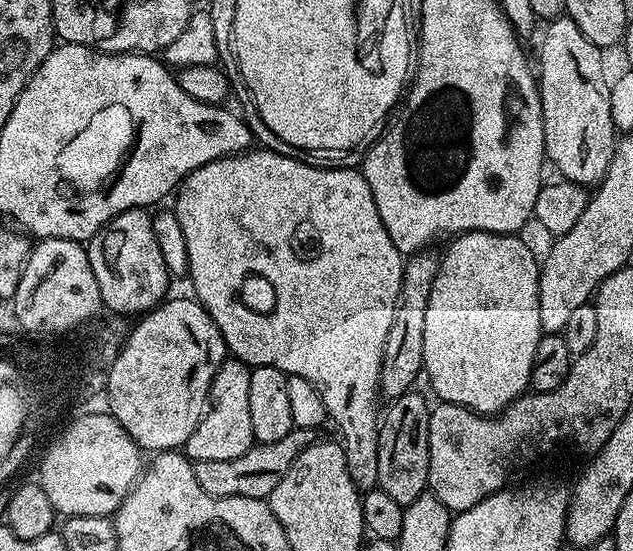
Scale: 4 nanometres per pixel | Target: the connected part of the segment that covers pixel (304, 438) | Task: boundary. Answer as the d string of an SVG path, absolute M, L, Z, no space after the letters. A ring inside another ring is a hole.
M295 428L276 440L272 444L263 442L255 444L244 452L244 456L236 456L236 460L200 460L194 463L196 481L204 492L212 496L248 496L249 498L269 499L270 493L280 484L284 472L292 468L292 460L311 442L315 441L316 434L312 430L299 430Z

